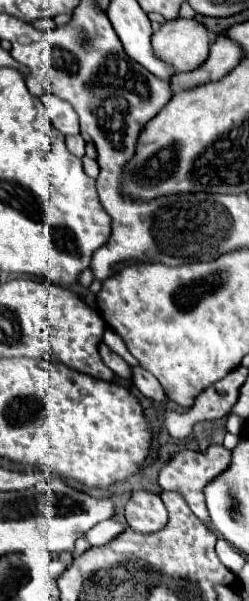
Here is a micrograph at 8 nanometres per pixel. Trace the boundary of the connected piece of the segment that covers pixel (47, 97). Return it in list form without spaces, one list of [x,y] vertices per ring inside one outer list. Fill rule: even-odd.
[[[45,93],[41,97],[41,101],[43,101],[45,109],[47,109],[51,125],[59,133],[63,133],[63,135],[77,135],[79,133],[77,113],[75,113],[75,109],[67,101],[63,101],[63,99],[59,99],[59,97],[51,95],[51,93]]]

